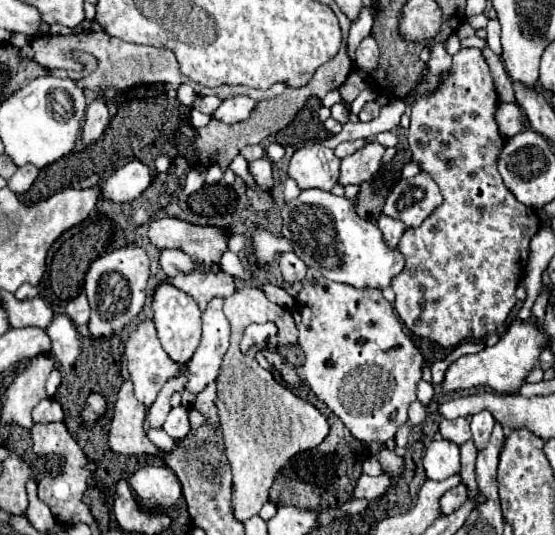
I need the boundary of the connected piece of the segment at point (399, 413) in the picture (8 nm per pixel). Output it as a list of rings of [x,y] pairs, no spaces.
[[[308,269],[306,277],[302,279],[302,291],[296,297],[296,303],[302,315],[298,333],[304,351],[304,363],[292,365],[280,357],[278,351],[272,351],[266,353],[272,371],[278,373],[280,381],[292,389],[306,385],[322,403],[328,405],[334,415],[342,419],[342,423],[358,441],[392,441],[396,429],[408,421],[408,407],[416,399],[416,383],[422,379],[424,365],[422,353],[404,333],[394,307],[376,289],[348,287],[346,283],[324,279],[316,269]]]

